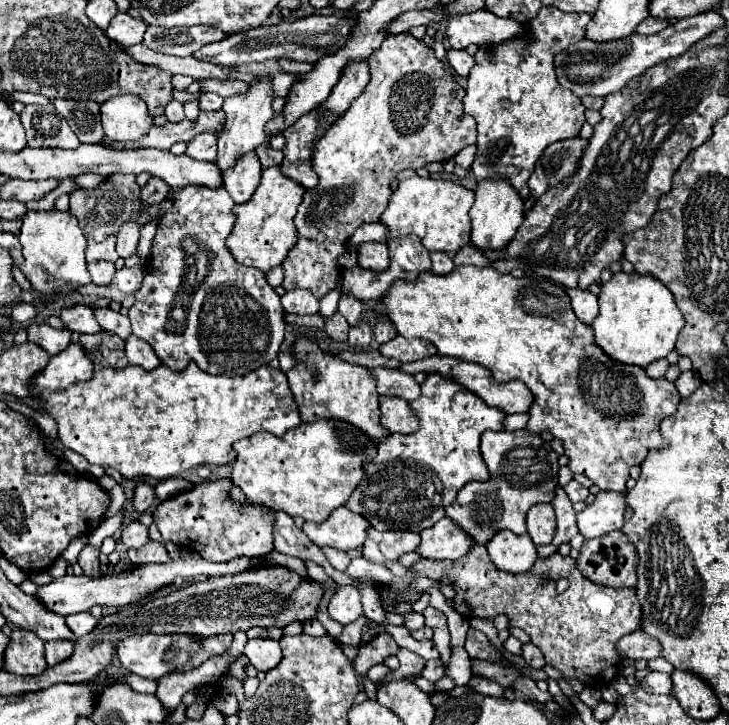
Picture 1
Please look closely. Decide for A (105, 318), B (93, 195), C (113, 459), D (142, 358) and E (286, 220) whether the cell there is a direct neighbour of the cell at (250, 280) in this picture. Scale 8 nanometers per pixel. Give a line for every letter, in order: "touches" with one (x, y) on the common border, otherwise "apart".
A: touches (130, 323)
B: touches (169, 209)
C: touches (208, 372)
D: touches (150, 345)
E: touches (232, 254)

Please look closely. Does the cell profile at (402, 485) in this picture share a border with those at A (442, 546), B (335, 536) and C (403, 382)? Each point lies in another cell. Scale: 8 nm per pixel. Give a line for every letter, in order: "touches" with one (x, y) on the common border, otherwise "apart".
A: touches (432, 525)
B: touches (359, 514)
C: touches (418, 396)

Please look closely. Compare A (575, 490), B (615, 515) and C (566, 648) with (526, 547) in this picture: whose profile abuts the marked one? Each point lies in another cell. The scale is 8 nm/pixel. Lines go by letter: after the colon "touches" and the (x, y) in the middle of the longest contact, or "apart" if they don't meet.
A: apart
B: apart
C: touches (501, 568)

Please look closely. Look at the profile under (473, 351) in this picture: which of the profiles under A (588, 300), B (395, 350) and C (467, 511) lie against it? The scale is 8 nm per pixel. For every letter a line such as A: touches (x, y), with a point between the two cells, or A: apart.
A: touches (573, 309)
B: touches (420, 338)
C: touches (530, 432)

